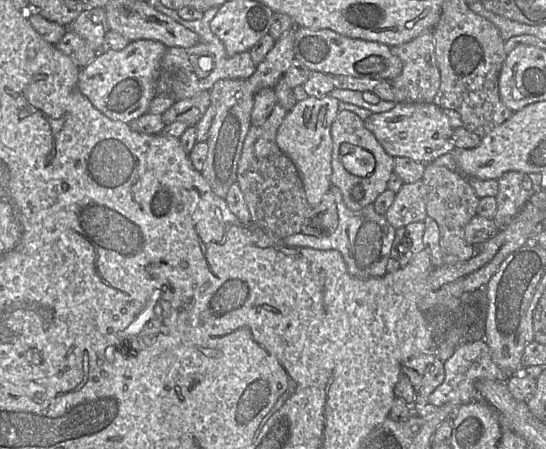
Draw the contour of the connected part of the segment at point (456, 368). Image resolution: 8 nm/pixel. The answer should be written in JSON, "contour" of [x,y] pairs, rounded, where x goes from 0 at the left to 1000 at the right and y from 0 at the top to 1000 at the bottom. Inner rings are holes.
{"contour":[[[888,757],[852,759],[844,764],[833,786],[815,806],[815,844],[786,884],[786,898],[808,906],[828,898],[837,904],[874,893],[870,866],[872,849],[899,844],[927,851],[938,835],[930,835],[901,802],[899,784]]]}

